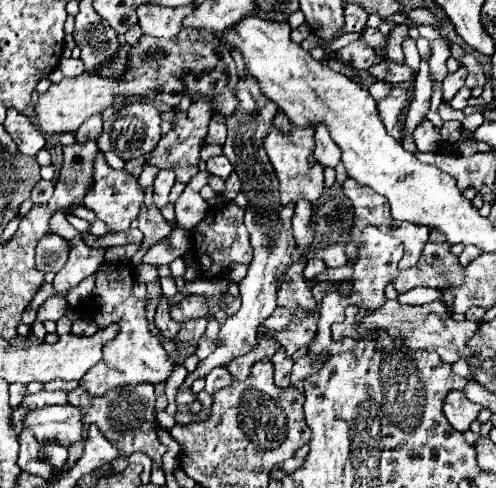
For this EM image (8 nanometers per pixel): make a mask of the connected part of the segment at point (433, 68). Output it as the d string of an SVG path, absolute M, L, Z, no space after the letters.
M446 38L430 42L430 76L432 80L444 80L446 76L446 60L450 58L450 44Z

